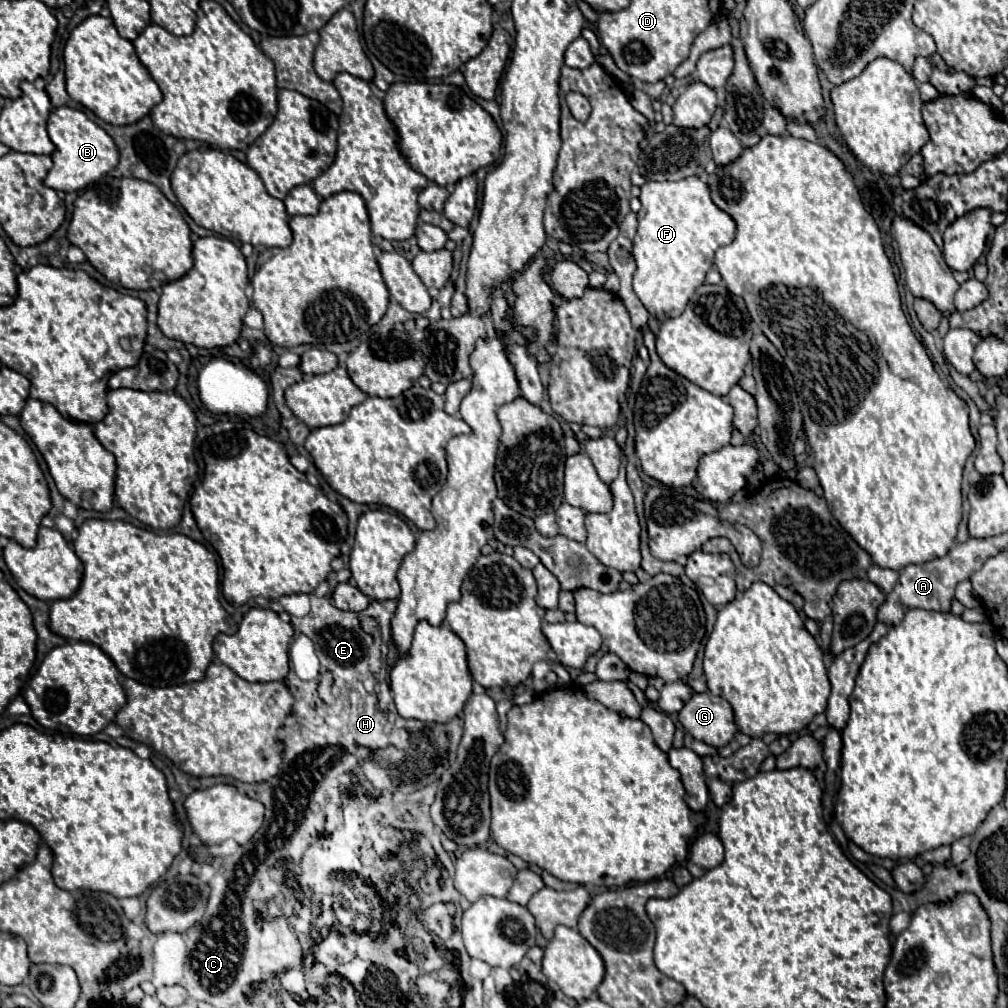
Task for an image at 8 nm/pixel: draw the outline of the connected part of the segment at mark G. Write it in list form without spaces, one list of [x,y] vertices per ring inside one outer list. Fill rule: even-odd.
[[[694,693],[678,713],[684,729],[698,741],[716,749],[728,745],[738,733],[730,703],[712,693]]]

